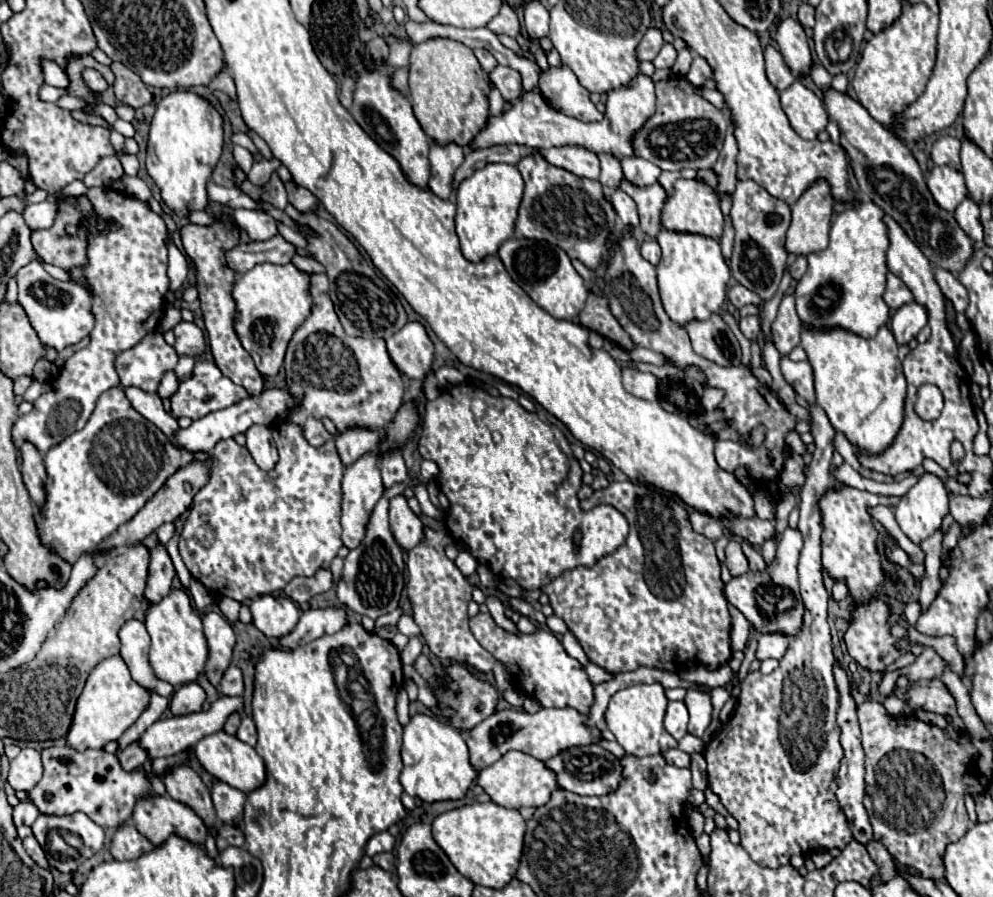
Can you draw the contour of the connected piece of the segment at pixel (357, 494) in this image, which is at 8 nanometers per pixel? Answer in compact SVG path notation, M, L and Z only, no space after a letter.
M367 453L359 461L355 461L353 465L345 467L345 475L343 475L343 517L341 517L343 535L341 535L341 541L347 549L355 549L363 541L367 521L371 517L373 507L381 499L381 495L383 495L383 483L381 483L379 461L377 461L375 453Z

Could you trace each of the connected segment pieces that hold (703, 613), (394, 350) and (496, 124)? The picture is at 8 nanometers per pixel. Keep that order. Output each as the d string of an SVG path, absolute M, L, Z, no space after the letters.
M613 481L607 489L595 491L593 497L581 501L581 509L589 511L597 503L609 503L627 517L631 527L627 541L621 549L617 549L615 555L603 557L591 569L577 567L573 571L565 571L543 589L543 593L547 593L551 599L549 603L555 609L555 615L561 617L571 633L579 639L589 661L597 663L609 673L635 671L639 665L671 673L681 673L697 665L713 671L729 663L731 615L723 595L719 561L713 549L713 541L693 531L683 503L661 489L631 481Z
M409 321L397 331L395 339L387 341L387 351L397 369L413 379L423 379L431 371L433 341L419 321Z
M639 73L627 87L615 89L607 93L606 110L601 123L581 123L571 121L567 115L549 109L545 99L533 91L524 92L521 99L513 103L509 111L499 117L489 117L485 129L473 139L471 149L489 147L489 145L527 145L533 149L551 149L551 147L565 147L565 145L579 145L593 153L607 153L615 159L633 157L631 139L635 133L645 125L645 121L655 113L655 91L653 81Z

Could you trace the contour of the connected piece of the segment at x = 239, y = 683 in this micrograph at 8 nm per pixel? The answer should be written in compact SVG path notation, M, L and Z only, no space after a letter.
M231 663L229 669L225 671L223 681L221 681L221 693L233 697L233 695L241 695L243 689L245 689L245 683L243 683L243 671L241 671L235 663Z

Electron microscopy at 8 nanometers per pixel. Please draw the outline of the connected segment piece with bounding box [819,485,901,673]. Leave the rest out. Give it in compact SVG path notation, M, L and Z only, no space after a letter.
M829 487L825 495L819 497L821 509L821 561L823 569L833 581L845 581L849 589L849 597L853 599L853 619L845 631L845 645L849 655L869 673L883 673L889 665L893 665L899 657L899 637L891 633L893 625L901 617L901 609L893 609L893 603L881 597L881 587L885 585L883 571L883 553L877 547L879 531L873 525L869 515L869 507L886 505L896 507L900 498L883 496L859 491L855 487Z

